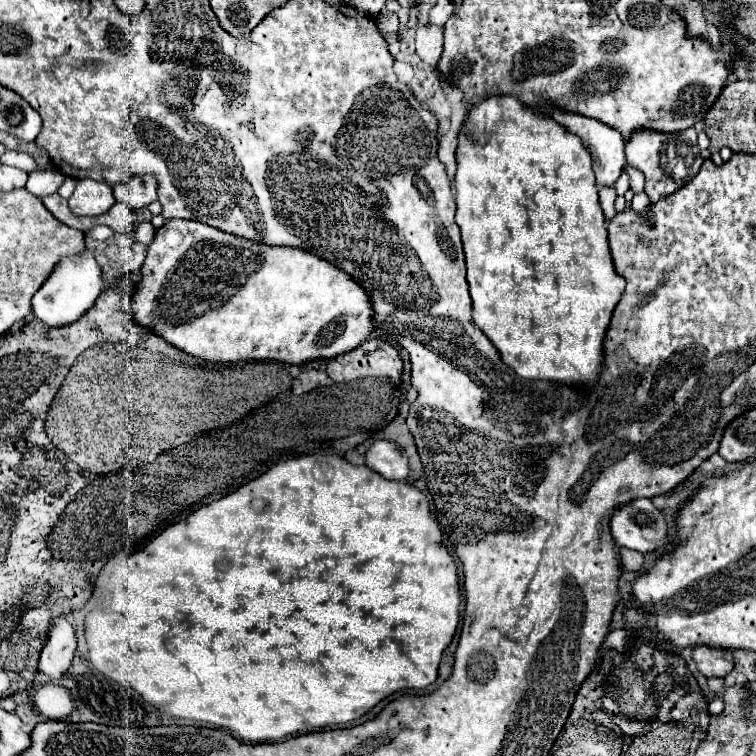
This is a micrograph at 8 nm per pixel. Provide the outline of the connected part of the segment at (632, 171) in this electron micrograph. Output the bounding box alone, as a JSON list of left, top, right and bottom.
[627,166,643,194]

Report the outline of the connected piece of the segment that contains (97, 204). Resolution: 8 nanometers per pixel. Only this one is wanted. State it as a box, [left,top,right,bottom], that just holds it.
[69,178,115,216]

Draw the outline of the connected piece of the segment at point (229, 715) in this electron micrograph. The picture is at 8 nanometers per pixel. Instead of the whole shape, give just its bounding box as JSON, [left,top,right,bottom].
[85,454,461,742]

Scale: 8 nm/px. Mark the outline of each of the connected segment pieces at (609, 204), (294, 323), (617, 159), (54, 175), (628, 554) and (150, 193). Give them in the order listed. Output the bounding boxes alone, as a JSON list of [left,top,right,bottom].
[[599,188,617,220],[129,220,373,364],[549,108,625,186],[27,170,65,198],[621,548,643,572],[125,176,157,210]]

